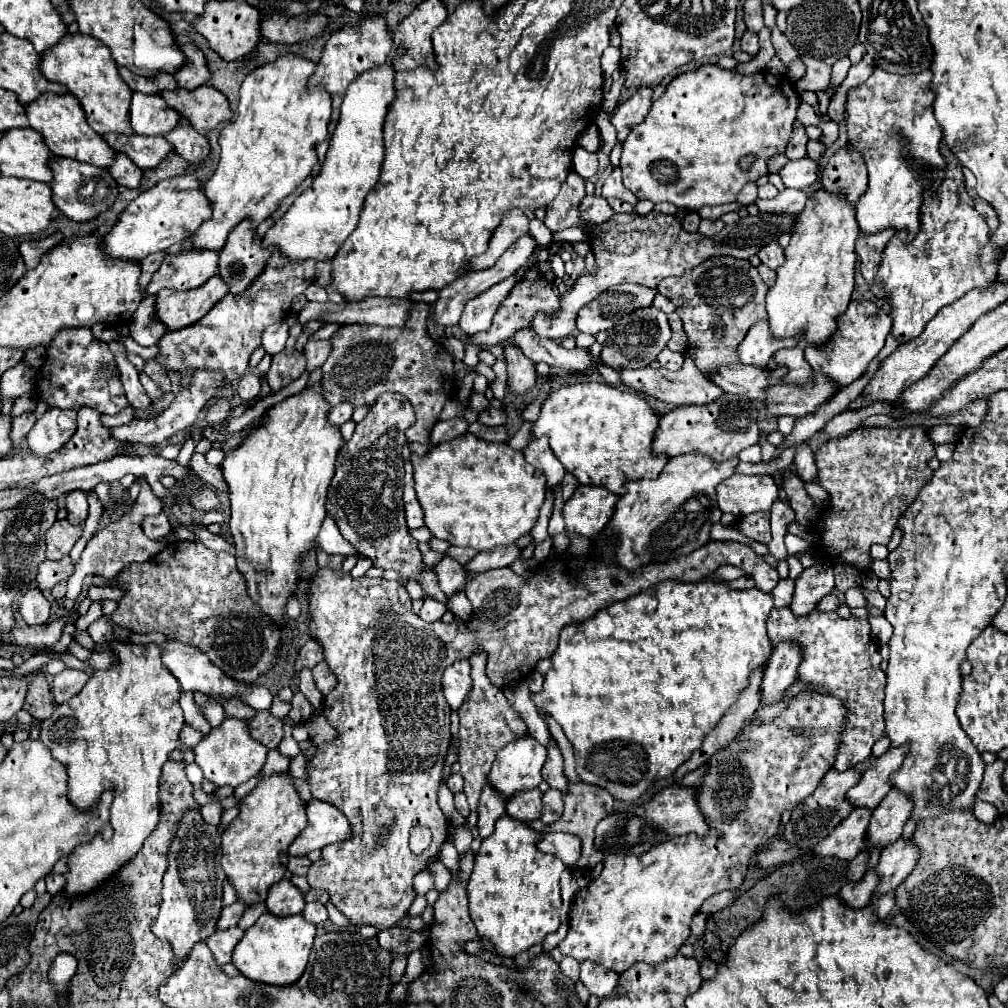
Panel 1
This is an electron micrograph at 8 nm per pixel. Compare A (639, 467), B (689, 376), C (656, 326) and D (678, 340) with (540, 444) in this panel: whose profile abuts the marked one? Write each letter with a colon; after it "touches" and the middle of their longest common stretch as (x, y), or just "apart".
A: touches (551, 450)
B: apart
C: apart
D: apart

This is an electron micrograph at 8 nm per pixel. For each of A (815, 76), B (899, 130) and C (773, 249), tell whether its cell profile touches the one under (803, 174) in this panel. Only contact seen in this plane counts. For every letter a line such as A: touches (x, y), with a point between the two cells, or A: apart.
A: apart
B: apart
C: apart

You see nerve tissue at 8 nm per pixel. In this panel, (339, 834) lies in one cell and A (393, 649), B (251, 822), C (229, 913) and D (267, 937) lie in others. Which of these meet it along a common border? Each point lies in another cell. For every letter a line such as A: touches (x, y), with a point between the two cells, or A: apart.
A: touches (342, 813)
B: touches (301, 831)
C: apart
D: apart

